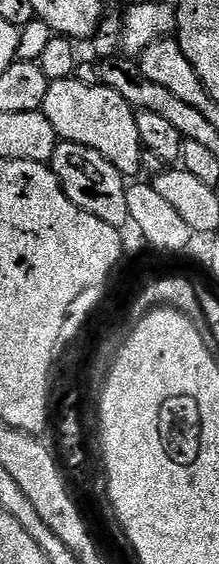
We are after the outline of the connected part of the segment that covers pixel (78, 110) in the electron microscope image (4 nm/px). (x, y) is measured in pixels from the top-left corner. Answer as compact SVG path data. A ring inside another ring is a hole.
M78 77L53 80L44 93L42 115L52 121L59 140L96 149L123 177L138 177L142 171L144 148L140 129L136 129L136 111L116 89L108 89L93 82L81 83ZM134 175L134 176L130 176Z

